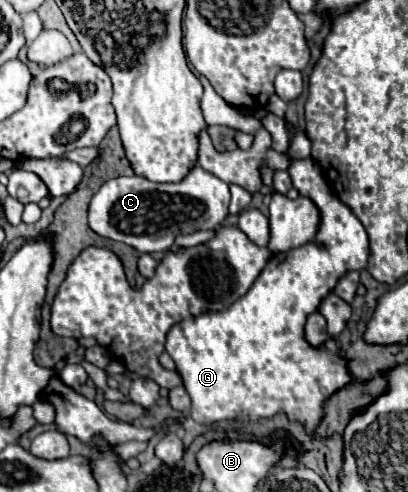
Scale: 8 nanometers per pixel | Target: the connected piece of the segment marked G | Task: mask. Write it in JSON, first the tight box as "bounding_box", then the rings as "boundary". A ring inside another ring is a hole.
{"bounding_box":[166,157,370,431],"boundary":[[[312,157],[304,161],[292,161],[288,173],[300,195],[308,195],[320,209],[322,223],[316,235],[316,241],[320,245],[308,243],[286,253],[272,255],[268,265],[244,297],[236,299],[224,311],[212,311],[202,313],[200,317],[184,319],[182,323],[174,325],[166,337],[166,351],[174,359],[176,371],[180,373],[184,387],[192,399],[192,419],[202,425],[210,425],[218,419],[272,417],[274,413],[284,411],[290,419],[306,423],[306,429],[310,431],[322,419],[324,401],[350,381],[346,361],[338,357],[336,343],[328,339],[324,349],[308,345],[304,339],[304,323],[306,317],[314,313],[320,307],[322,299],[336,287],[340,275],[352,269],[366,269],[370,255],[368,235],[352,209],[348,209],[348,205],[344,205],[326,185],[326,179]]]}

